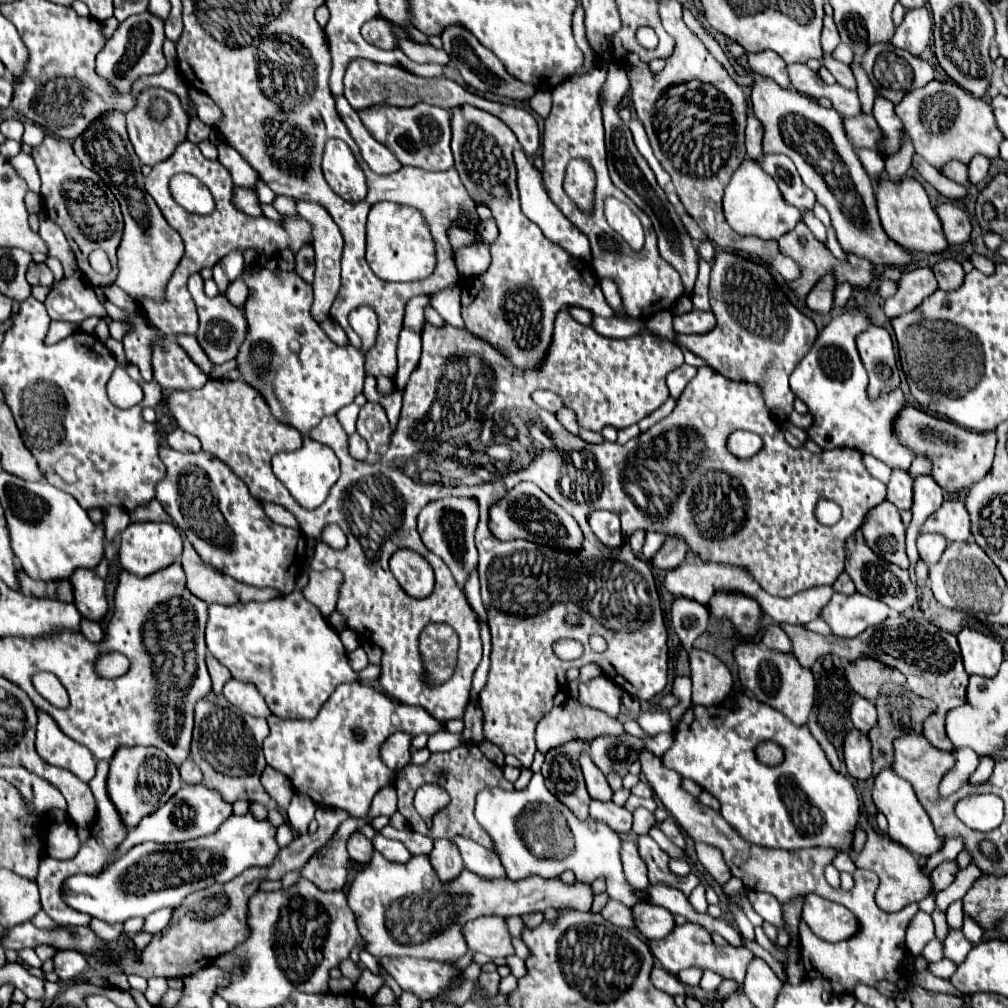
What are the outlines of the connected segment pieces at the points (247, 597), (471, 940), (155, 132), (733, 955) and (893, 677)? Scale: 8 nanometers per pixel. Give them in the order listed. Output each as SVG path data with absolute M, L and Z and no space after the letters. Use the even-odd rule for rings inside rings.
M184 541L182 569L186 573L188 589L208 605L212 605L212 603L234 605L234 603L248 603L248 601L268 601L268 599L280 595L274 589L250 587L250 585L238 583L236 579L232 579L224 573L218 573L214 567L202 563L202 559L196 555L196 551L192 549L192 545L188 541Z
M480 917L464 925L464 939L468 949L474 953L484 953L490 959L514 955L514 947L510 943L510 933L506 929L504 917Z
M146 89L146 93L138 95L138 105L126 115L126 125L128 125L128 135L130 135L130 141L132 141L132 147L134 147L136 155L140 157L142 165L154 167L156 163L168 159L168 157L174 153L176 145L186 139L188 121L190 121L190 117L186 117L186 111L182 109L182 101L178 101L178 97L174 97L174 93L170 93L170 91L166 91L166 89ZM152 97L162 97L162 99L166 99L168 105L170 105L170 115L168 115L162 123L150 121L148 115L146 115Z
M684 923L684 925L676 925L670 935L666 935L664 939L656 939L650 941L650 951L654 953L654 957L658 959L658 963L670 971L672 975L678 975L678 971L686 969L686 967L702 967L702 969L712 969L716 973L720 973L724 979L734 979L742 985L744 981L744 973L748 969L748 963L754 959L754 953L748 951L746 947L718 947L710 933L694 923Z
M860 657L858 661L850 661L844 667L844 675L848 685L868 701L876 701L878 691L886 681L894 681L900 685L906 683L906 677L902 677L898 669L890 669L888 665L882 665L872 657Z

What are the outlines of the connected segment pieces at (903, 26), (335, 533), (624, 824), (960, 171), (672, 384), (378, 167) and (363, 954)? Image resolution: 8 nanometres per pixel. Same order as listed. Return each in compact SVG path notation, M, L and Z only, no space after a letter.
M926 5L922 9L908 9L904 21L898 25L892 37L892 45L898 49L906 49L912 55L920 55L932 37L932 27L934 21Z
M328 525L328 529L324 529L324 533L322 533L322 539L334 549L346 547L346 535L336 525Z
M592 801L590 803L590 817L610 825L616 833L628 833L632 829L632 813L626 807L620 807L612 801Z
M956 161L956 163L948 163L948 165L944 167L944 175L946 175L948 179L964 185L964 187L972 187L972 183L970 183L970 179L968 179L968 167L962 165L962 163L958 163L958 161Z
M684 363L682 367L674 369L670 375L668 375L668 389L670 389L670 397L678 399L682 389L688 385L688 381L696 375L696 367Z
M342 99L342 103L336 103L336 109L338 109L338 115L342 117L342 121L346 123L352 139L360 145L362 159L368 163L368 167L374 173L388 175L388 173L394 173L402 167L400 161L382 143L378 143L370 137L370 133L362 125L360 117L356 115L354 109L350 109L350 103L346 99Z
M360 951L360 961L362 961L374 975L382 975L382 965L380 965L380 961L378 961L374 955L370 955L368 951Z

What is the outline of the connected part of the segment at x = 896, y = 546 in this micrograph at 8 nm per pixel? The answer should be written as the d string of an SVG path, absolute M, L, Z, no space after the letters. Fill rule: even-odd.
M888 499L870 509L870 513L864 517L862 535L870 549L888 563L908 569L910 563L904 551L904 533L906 529L902 525L900 511Z

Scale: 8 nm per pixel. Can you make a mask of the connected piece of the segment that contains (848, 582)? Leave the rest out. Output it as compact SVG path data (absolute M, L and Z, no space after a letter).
M842 573L842 575L836 579L836 583L832 585L832 589L834 589L836 593L856 593L856 587L854 587L852 579L848 577L848 573Z

